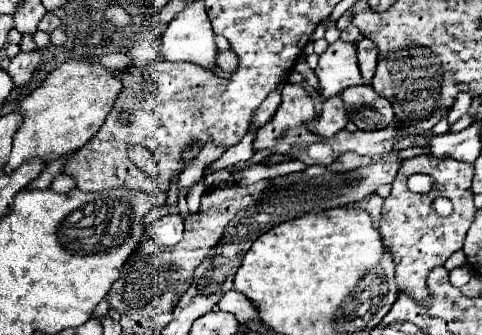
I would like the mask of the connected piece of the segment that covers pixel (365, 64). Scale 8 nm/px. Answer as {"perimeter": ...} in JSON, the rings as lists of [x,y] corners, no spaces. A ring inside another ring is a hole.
{"perimeter":[[[364,37],[364,39],[356,41],[356,53],[358,53],[360,73],[364,77],[364,83],[368,85],[374,75],[374,69],[376,69],[376,45]]]}

